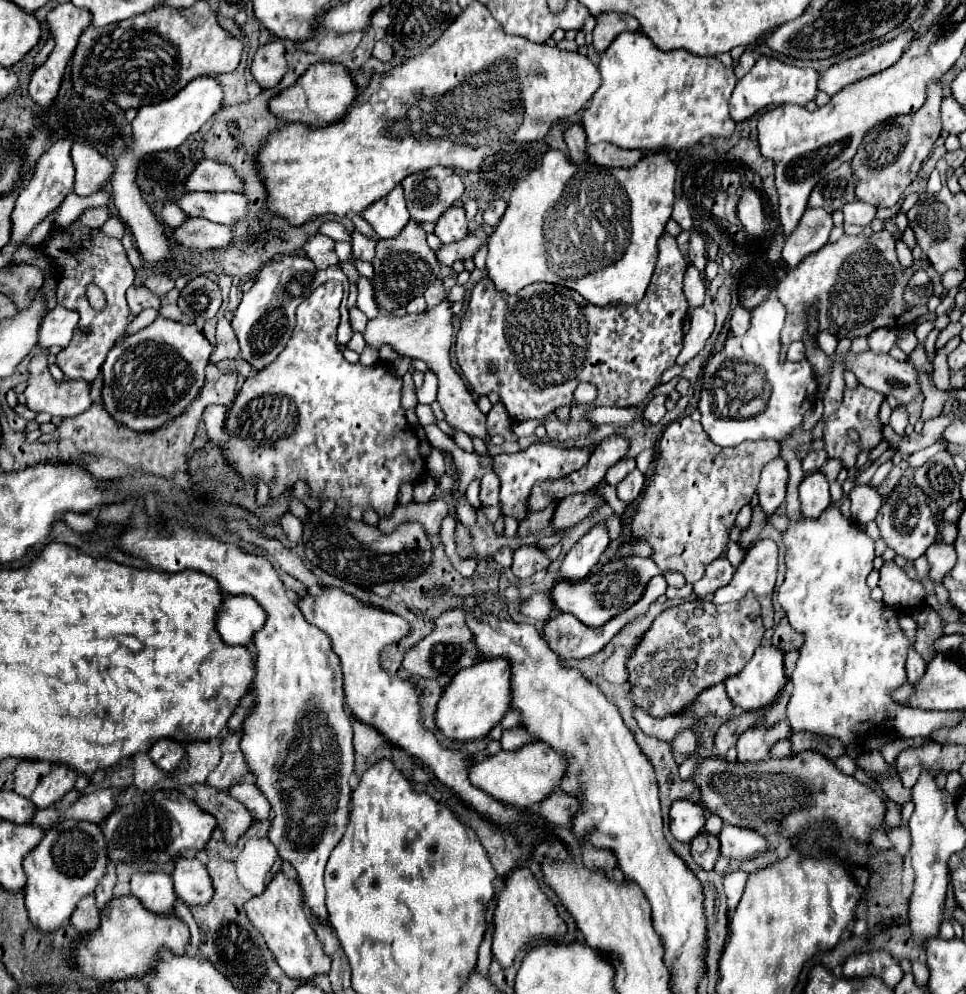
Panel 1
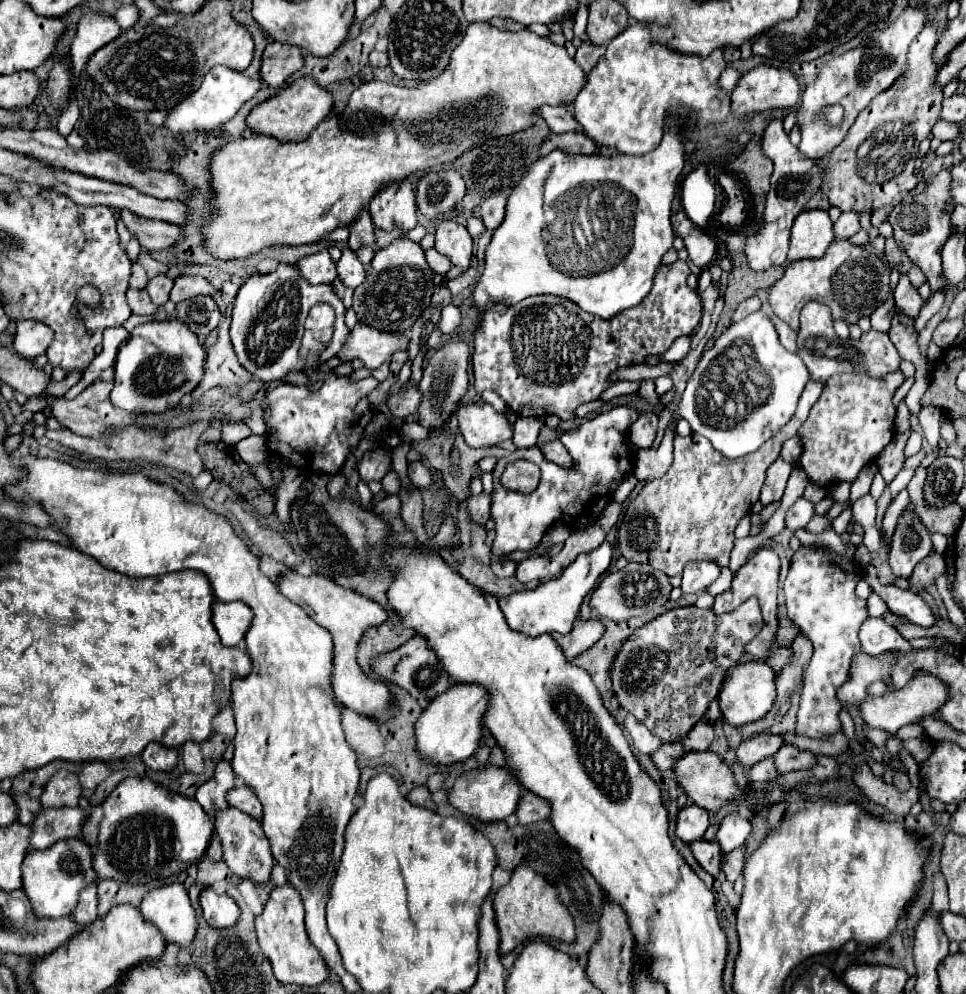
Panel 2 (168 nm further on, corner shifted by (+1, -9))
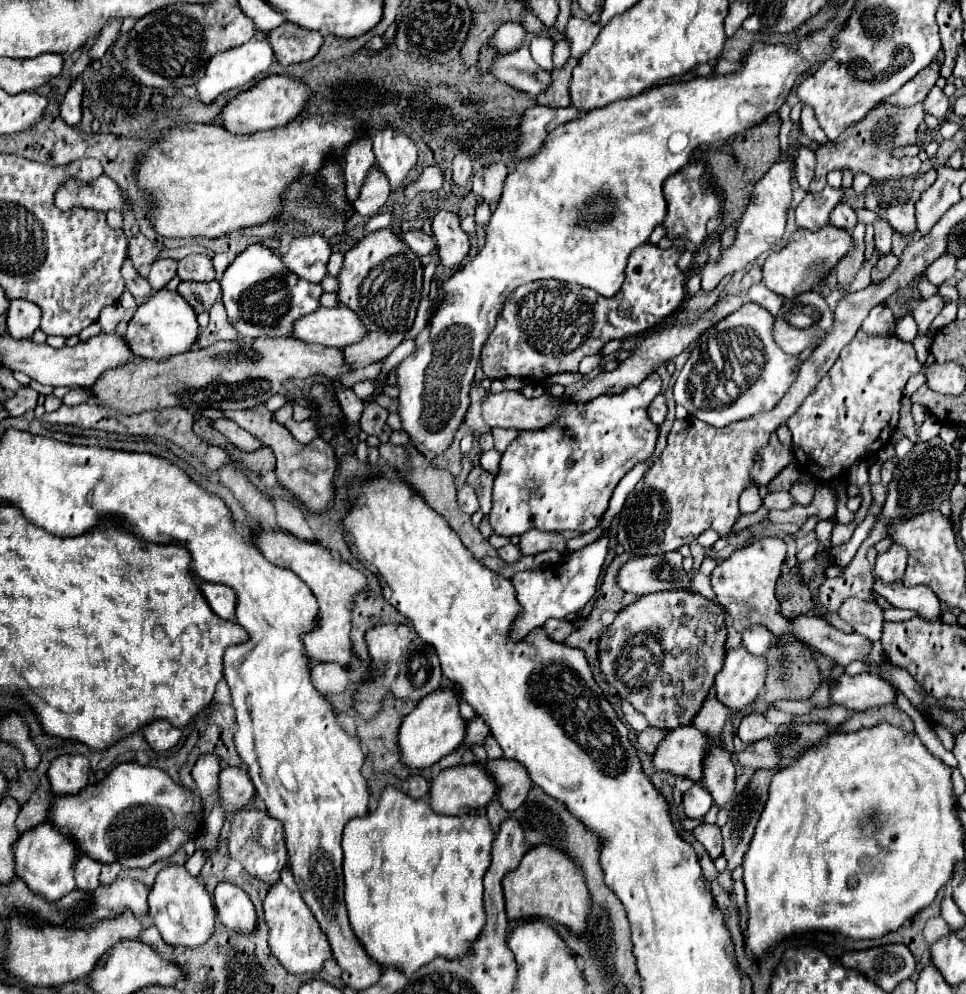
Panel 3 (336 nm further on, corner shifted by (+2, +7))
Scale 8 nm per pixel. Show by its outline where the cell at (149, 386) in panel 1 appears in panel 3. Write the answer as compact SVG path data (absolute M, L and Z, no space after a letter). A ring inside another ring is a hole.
M164 288L138 306L136 314L128 322L124 338L126 344L132 348L132 354L142 360L166 360L170 356L190 352L198 338L196 312L190 308L188 302L182 300L178 292L168 292Z

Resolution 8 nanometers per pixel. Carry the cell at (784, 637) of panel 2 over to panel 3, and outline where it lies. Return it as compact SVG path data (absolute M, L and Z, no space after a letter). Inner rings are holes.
M794 568L788 572L782 572L782 576L776 584L776 598L780 600L782 616L788 620L808 614L812 610L812 594L810 594L808 586L804 586L798 580Z

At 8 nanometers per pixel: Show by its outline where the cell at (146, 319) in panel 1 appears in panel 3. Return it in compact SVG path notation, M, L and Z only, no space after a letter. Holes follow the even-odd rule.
M114 304L114 306L104 308L100 312L100 318L98 318L98 324L102 326L102 332L114 334L116 332L116 326L124 320L124 314L126 314L126 310L120 304Z

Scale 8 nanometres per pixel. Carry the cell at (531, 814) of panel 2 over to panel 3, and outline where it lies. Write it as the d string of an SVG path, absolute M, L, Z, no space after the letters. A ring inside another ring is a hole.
M500 758L500 760L488 760L486 770L490 770L490 774L500 786L496 800L502 804L502 808L508 812L520 808L520 804L526 800L528 792L532 790L532 780L526 768L516 764L514 760Z

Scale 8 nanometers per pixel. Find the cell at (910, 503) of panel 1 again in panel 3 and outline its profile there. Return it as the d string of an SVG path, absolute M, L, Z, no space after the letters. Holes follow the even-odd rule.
M892 544L888 548L888 552L878 554L874 574L884 582L902 580L904 568L906 568L906 558L908 558L908 552L904 552L904 548L900 548L900 544Z

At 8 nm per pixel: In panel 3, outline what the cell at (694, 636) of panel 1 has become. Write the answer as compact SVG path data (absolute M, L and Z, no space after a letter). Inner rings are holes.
M688 590L654 592L642 596L636 604L618 612L616 620L606 628L600 638L600 668L606 682L618 692L620 698L628 700L640 714L646 716L650 726L672 730L692 722L698 714L714 676L724 664L726 652L726 612L718 602L712 602L700 594Z

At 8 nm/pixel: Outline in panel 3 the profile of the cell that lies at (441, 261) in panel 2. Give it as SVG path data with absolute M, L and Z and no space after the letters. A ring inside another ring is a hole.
M418 230L418 232L402 232L400 236L410 246L410 250L416 252L418 256L430 254L436 248L434 238L430 234L426 234L426 232L422 232L422 230Z

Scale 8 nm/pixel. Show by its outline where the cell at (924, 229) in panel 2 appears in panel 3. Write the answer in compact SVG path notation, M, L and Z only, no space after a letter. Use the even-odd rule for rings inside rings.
M928 170L914 178L888 180L866 190L866 208L874 210L880 218L888 220L890 226L902 236L916 234L914 206L924 192L924 186L932 186L936 170Z

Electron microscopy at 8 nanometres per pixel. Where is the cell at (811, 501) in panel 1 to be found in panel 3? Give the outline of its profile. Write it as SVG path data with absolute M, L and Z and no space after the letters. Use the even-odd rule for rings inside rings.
M770 492L764 498L762 506L768 508L768 510L788 510L788 508L796 506L796 502L792 500L792 494L790 492Z

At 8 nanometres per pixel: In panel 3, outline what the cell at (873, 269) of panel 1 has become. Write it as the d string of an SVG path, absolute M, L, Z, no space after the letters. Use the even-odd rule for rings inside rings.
M832 224L820 228L818 232L796 230L790 236L788 244L782 250L772 252L768 256L768 260L764 262L764 266L762 266L764 284L778 296L782 296L786 300L794 300L794 296L800 296L800 294L824 284L826 276L828 276L824 268L832 270L848 254L848 250L852 246L854 246L854 238L846 230L836 228ZM820 264L822 264L822 268L820 268Z

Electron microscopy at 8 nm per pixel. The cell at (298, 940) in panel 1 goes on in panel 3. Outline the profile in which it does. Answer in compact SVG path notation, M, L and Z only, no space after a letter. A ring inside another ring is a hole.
M288 866L284 868L284 872L280 872L280 880L270 886L268 896L264 898L264 920L268 926L268 944L272 948L272 954L280 960L280 964L288 972L292 974L318 972L322 970L322 962L332 956L328 938L318 926L306 902L302 900Z

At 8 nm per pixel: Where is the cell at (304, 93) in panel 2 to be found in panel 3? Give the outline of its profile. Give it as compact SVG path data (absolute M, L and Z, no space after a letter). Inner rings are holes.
M294 76L262 78L250 90L240 92L236 98L232 98L232 102L222 110L222 126L238 134L250 134L250 132L272 130L272 128L284 126L292 122L296 116L300 116L310 96L312 92L308 92L308 88L304 88L304 84L300 84L300 80Z

